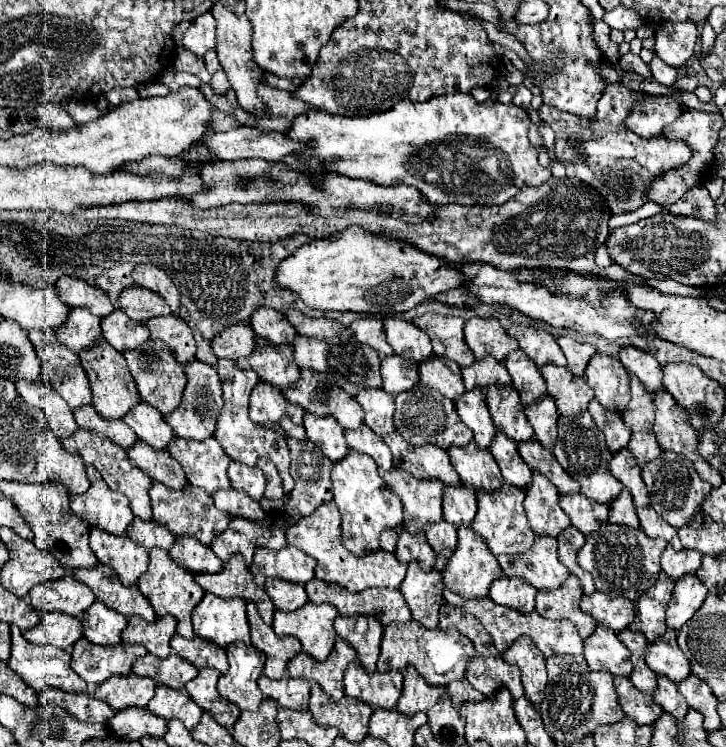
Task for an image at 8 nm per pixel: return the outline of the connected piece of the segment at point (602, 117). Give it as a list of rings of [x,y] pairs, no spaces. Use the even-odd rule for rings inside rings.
[[[621,82],[607,84],[593,120],[567,114],[557,108],[549,108],[545,114],[545,122],[549,122],[555,130],[553,154],[567,168],[567,176],[579,178],[581,182],[597,188],[597,192],[605,196],[605,202],[611,204],[613,214],[641,208],[645,204],[645,182],[649,184],[653,176],[659,176],[661,172],[677,168],[689,160],[689,148],[685,148],[679,140],[645,140],[629,132],[623,126],[623,118],[627,114],[627,88]],[[621,92],[625,92],[625,96],[621,96]]]

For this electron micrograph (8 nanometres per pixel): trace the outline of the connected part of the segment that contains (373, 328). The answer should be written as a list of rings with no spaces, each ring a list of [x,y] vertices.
[[[379,318],[355,320],[349,328],[353,330],[355,338],[361,344],[367,344],[367,346],[375,348],[379,356],[391,356],[393,354],[393,348],[385,340],[385,330],[383,330],[383,324],[381,324]]]

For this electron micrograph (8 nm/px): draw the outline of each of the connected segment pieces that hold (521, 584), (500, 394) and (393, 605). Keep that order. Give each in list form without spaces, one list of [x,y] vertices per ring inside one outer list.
[[[501,576],[499,580],[495,580],[489,592],[489,596],[497,604],[511,606],[523,612],[535,608],[535,594],[537,590],[525,578],[509,578],[509,576]]]
[[[487,386],[487,406],[495,426],[505,430],[509,438],[521,442],[535,436],[523,412],[519,392],[513,386]]]
[[[313,578],[305,584],[305,592],[311,602],[333,604],[343,616],[353,614],[373,616],[383,626],[391,622],[411,620],[411,612],[409,606],[405,604],[405,598],[401,596],[401,602],[399,600],[393,602],[389,588],[367,588],[365,592],[347,592],[339,584],[327,584]]]

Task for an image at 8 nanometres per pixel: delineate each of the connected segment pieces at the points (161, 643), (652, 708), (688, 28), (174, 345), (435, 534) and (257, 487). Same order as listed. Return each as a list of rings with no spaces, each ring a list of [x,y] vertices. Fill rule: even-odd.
[[[169,614],[157,618],[155,622],[145,622],[141,616],[131,616],[121,638],[127,644],[145,644],[151,654],[167,658],[171,652],[169,640],[175,634],[175,624],[177,622]]]
[[[615,676],[615,692],[619,696],[621,708],[637,724],[653,724],[663,714],[663,708],[653,700],[649,692],[637,690],[627,676]]]
[[[679,22],[679,24],[661,24],[655,32],[655,54],[673,68],[683,66],[691,56],[697,40],[695,22]]]
[[[175,314],[169,316],[155,316],[147,322],[147,328],[151,332],[151,338],[163,340],[173,352],[175,358],[181,364],[187,364],[195,358],[195,338],[193,330],[187,326],[187,322]]]
[[[439,520],[433,524],[427,524],[425,528],[427,540],[429,544],[433,544],[433,550],[437,554],[437,562],[435,562],[435,570],[445,570],[451,554],[455,552],[457,546],[457,526],[449,524],[447,520]]]
[[[231,460],[227,468],[227,476],[231,486],[237,490],[245,490],[253,500],[261,500],[265,492],[265,474],[257,466],[245,466],[241,462]]]

